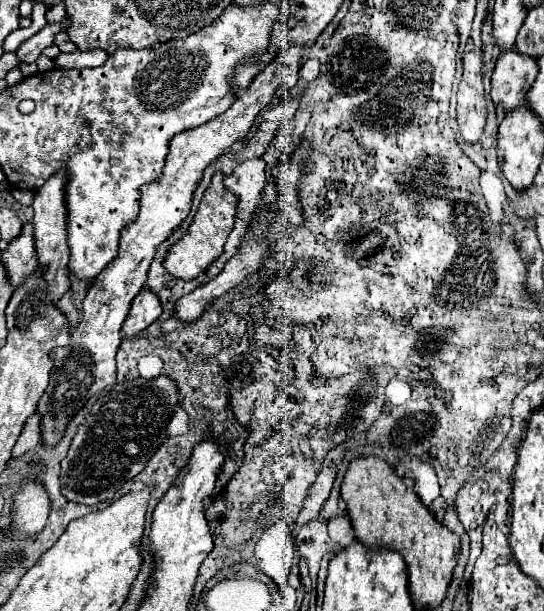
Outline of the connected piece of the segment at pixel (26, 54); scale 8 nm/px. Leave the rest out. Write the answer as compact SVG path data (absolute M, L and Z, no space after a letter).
M68 16L62 22L48 22L40 32L36 32L32 38L22 42L22 46L16 50L20 62L34 62L46 46L54 44L54 36L58 32L64 32L68 28Z

